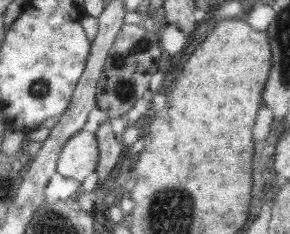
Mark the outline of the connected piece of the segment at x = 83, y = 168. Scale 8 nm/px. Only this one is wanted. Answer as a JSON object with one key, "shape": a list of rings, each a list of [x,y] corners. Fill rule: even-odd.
{"shape":[[[79,130],[62,147],[56,173],[82,183],[96,172],[99,158],[96,135],[88,130]]]}

